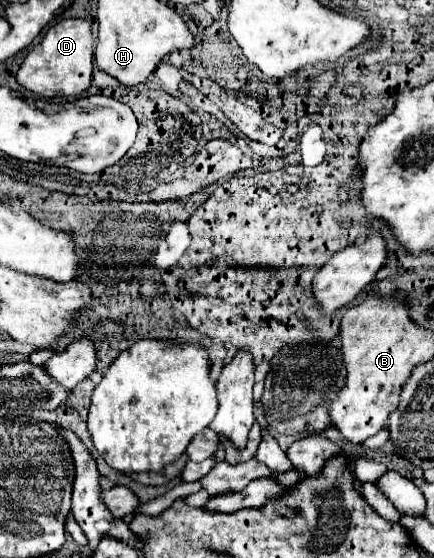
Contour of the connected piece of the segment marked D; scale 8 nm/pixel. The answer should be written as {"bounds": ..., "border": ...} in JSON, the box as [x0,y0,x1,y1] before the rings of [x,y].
{"bounds":[16,19,94,97],"border":[[[60,19],[52,25],[44,39],[26,55],[20,65],[16,79],[18,83],[42,97],[58,97],[58,95],[80,95],[90,89],[94,71],[94,37],[90,31],[90,21],[86,19]]]}

